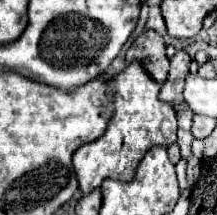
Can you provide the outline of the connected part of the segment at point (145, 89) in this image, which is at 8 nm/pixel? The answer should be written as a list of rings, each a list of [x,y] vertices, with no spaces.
[[[132,61],[108,81],[108,89],[112,91],[112,115],[108,119],[108,127],[102,137],[90,141],[74,151],[74,169],[80,183],[82,193],[90,193],[100,187],[106,177],[118,181],[130,181],[144,153],[154,145],[168,147],[176,141],[176,111],[166,101],[160,101],[160,83],[146,75],[144,65],[140,61]]]

